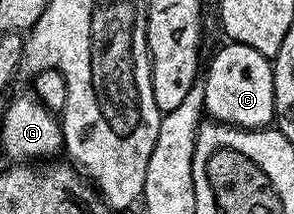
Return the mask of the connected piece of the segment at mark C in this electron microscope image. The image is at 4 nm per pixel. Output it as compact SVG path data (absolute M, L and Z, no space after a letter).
M226 41L224 45L214 52L210 62L208 59L203 70L206 84L204 113L214 122L236 126L239 130L268 127L275 118L275 80L271 59L255 48L247 48L247 44Z

